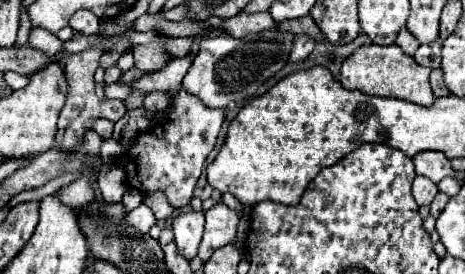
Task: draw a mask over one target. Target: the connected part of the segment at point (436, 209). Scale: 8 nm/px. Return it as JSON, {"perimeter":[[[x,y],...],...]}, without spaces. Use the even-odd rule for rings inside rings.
{"perimeter":[[[438,193],[438,195],[434,197],[434,201],[430,203],[430,215],[436,219],[436,217],[442,213],[442,209],[446,207],[446,203],[448,203],[448,195],[446,195],[446,193]]]}

